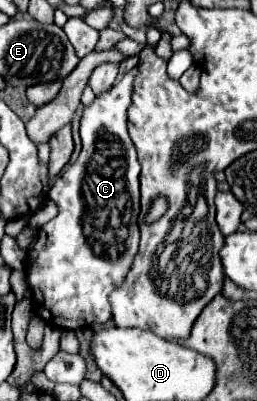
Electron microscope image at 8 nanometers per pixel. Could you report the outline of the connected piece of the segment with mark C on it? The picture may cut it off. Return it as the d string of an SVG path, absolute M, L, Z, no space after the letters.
M138 65L124 75L124 81L116 83L108 93L102 93L90 107L84 109L80 119L82 151L78 155L78 161L70 169L66 169L60 179L54 181L48 193L48 197L58 205L58 215L44 227L40 227L38 239L32 245L34 249L30 249L28 253L26 277L30 287L34 289L34 309L44 321L56 325L58 329L104 325L112 317L108 295L124 283L134 255L138 253L140 231L136 221L140 213L140 163L126 125L126 111L132 103L136 75Z

